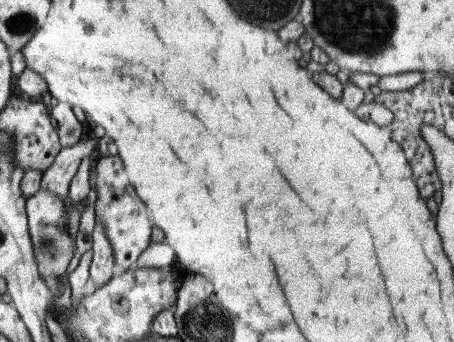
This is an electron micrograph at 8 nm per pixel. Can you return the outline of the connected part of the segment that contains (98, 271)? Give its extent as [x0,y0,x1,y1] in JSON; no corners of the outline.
[89,222,114,288]

